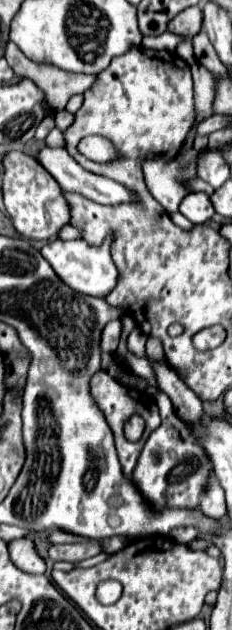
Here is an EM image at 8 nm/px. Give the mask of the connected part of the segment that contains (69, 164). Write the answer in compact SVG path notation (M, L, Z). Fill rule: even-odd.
M45 145L37 151L35 157L65 191L77 191L101 205L119 205L133 201L133 193L125 185L81 169L65 147Z

